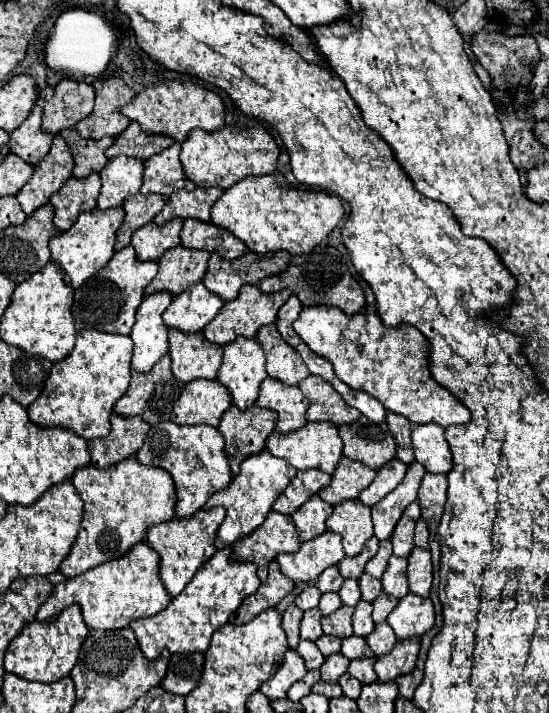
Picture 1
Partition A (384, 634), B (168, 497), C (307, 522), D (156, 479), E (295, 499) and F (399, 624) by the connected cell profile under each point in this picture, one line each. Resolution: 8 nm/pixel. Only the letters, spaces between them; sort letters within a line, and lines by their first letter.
A
B D
C
E
F

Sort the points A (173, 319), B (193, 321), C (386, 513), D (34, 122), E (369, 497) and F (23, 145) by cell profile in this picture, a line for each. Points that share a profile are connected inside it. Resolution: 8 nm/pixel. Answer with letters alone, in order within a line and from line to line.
A B
C
D F
E

